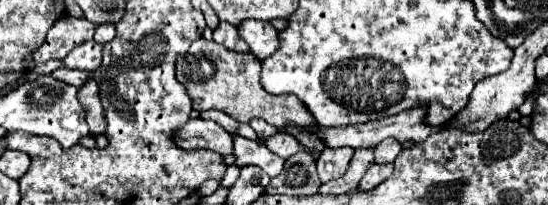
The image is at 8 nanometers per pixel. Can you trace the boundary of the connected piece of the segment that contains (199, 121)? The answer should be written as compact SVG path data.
M191 118L183 128L177 130L175 142L183 150L213 150L221 156L233 152L233 134L229 134L223 126L203 118Z

